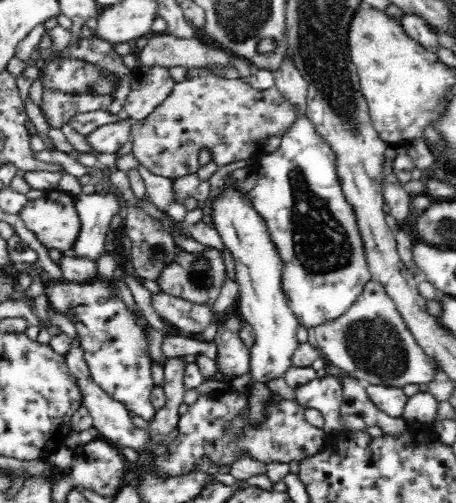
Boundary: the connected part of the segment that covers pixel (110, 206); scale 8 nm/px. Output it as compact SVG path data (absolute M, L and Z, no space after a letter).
M95 191L93 194L72 195L72 200L80 218L80 227L70 251L76 258L95 262L107 253L110 219L119 211L119 199L109 191L105 194Z

